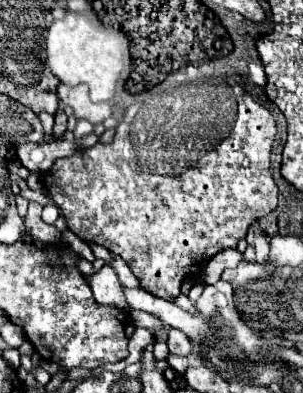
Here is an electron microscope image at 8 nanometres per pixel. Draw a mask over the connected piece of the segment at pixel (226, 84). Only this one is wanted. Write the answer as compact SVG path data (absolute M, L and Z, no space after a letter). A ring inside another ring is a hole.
M218 77L196 79L196 83L148 95L126 109L112 143L96 143L90 149L78 149L70 157L56 159L42 181L62 209L68 229L80 239L120 255L144 291L166 301L176 299L188 275L200 275L218 251L236 247L246 237L246 229L278 205L278 187L270 173L276 122L254 99L250 111L240 117L240 97L244 95L246 91L236 81ZM172 119L176 125L166 125Z

